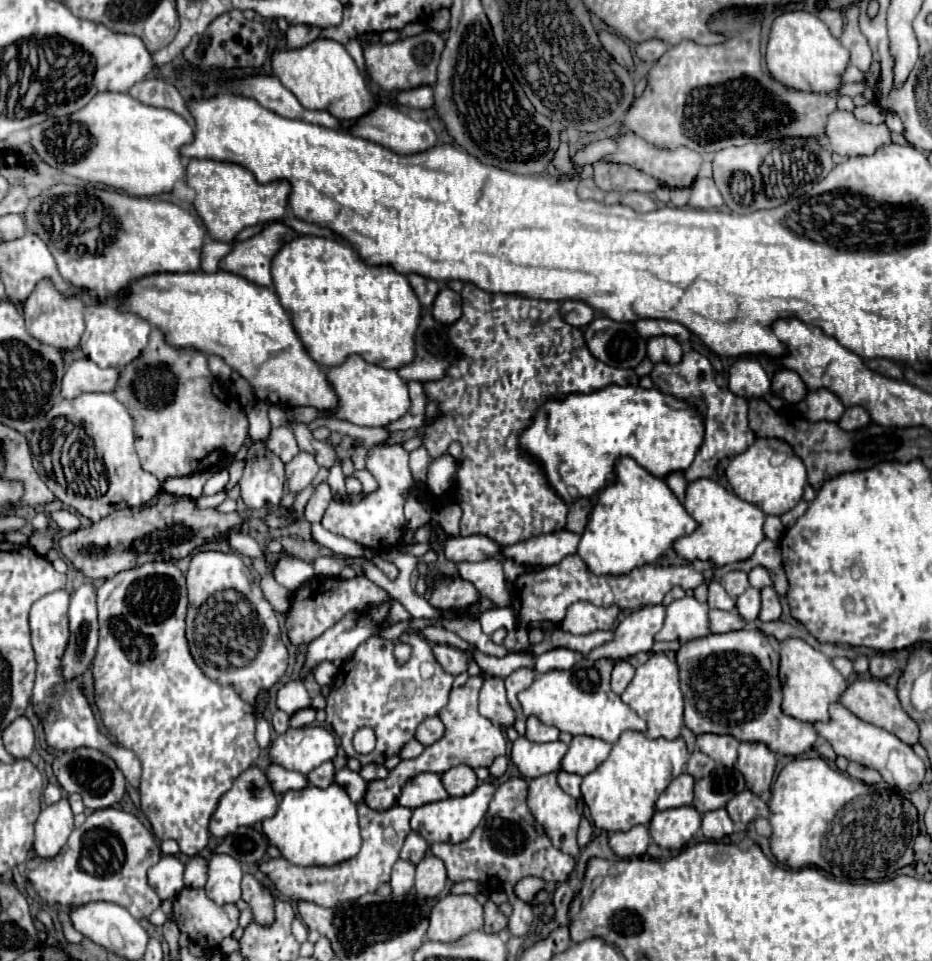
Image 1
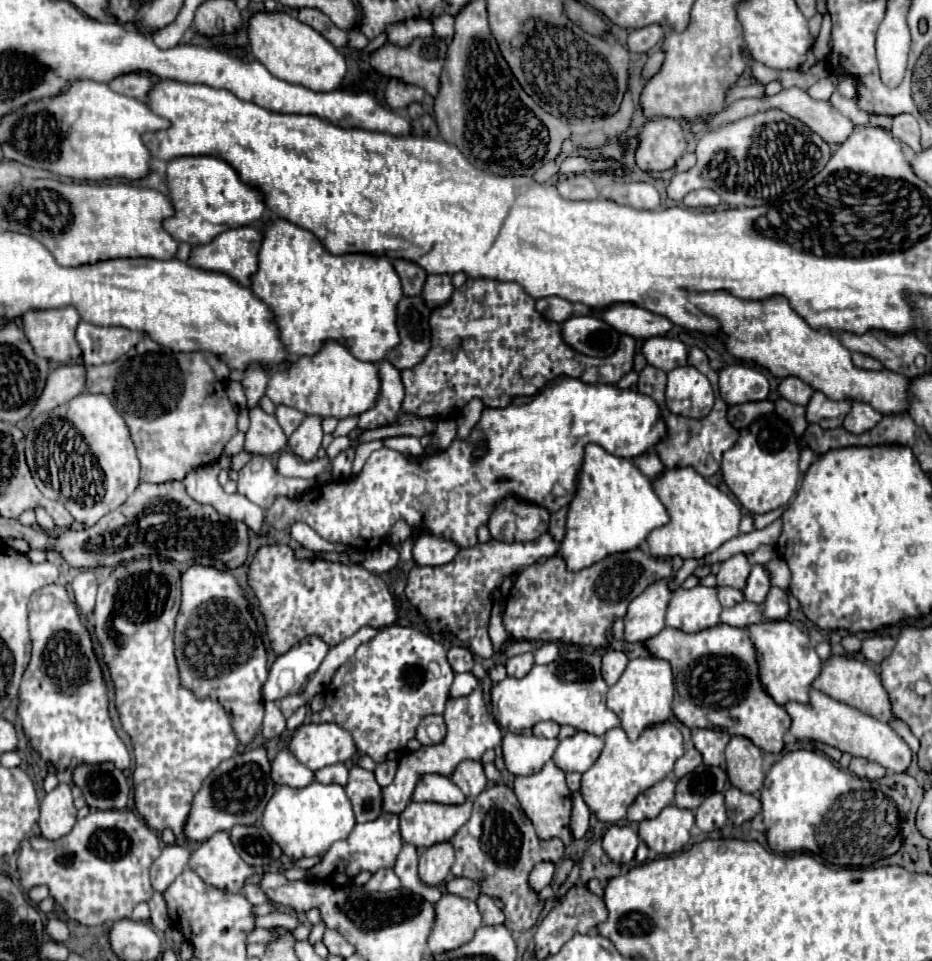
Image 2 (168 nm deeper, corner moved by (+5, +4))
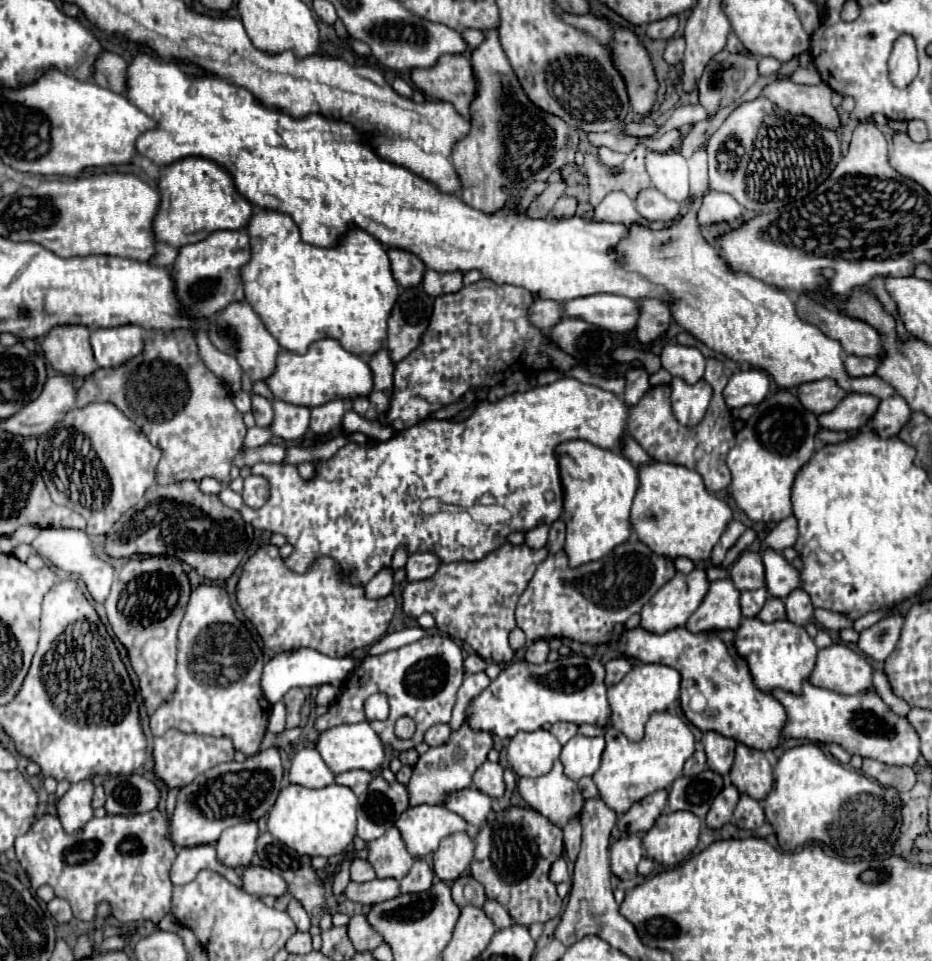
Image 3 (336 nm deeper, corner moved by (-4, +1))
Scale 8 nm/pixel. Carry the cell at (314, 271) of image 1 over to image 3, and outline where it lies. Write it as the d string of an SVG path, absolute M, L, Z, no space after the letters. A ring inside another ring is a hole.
M269 209L257 211L257 213L253 215L253 219L249 221L247 231L249 231L249 239L251 239L251 243L253 243L253 259L249 261L249 267L245 267L245 271L241 271L241 277L245 279L245 299L249 301L249 305L253 307L253 311L261 317L265 329L279 341L279 345L281 345L283 349L303 355L303 353L307 353L307 349L309 349L311 343L315 343L315 341L319 341L319 339L327 339L327 337L337 339L337 341L343 345L343 349L347 349L347 351L353 353L353 355L373 355L373 353L377 353L377 351L383 347L383 343L387 341L387 319L389 319L389 315L391 315L391 311L393 311L393 305L397 303L397 297L399 297L399 283L393 279L391 261L389 261L387 249L385 249L375 237L371 237L369 233L365 233L365 231L361 231L361 229L351 229L351 231L341 239L341 243L339 243L337 247L333 247L333 249L313 247L313 245L309 245L309 243L305 243L305 241L301 239L299 227L295 225L295 221L293 221L289 215L279 213L279 211L269 211Z

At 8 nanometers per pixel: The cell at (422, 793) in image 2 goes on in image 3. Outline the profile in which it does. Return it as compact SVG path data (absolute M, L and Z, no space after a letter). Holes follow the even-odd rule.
M467 787L461 791L449 793L443 805L449 811L461 815L473 827L481 827L481 823L485 823L485 819L491 813L491 797L477 791L477 787Z

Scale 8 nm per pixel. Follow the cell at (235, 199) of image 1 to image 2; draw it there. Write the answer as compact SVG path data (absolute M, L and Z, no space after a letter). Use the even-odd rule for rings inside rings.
M180 156L170 160L166 168L166 186L176 216L164 220L164 228L172 232L176 242L186 242L190 246L208 244L224 230L256 224L266 210L262 194L244 184L228 162L214 156Z

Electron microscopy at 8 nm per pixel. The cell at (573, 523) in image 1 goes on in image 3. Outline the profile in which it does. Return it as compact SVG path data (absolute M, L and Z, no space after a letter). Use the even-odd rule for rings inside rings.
M557 519L551 525L547 549L549 549L549 553L559 553L563 549L563 545L565 545L565 521L563 519Z

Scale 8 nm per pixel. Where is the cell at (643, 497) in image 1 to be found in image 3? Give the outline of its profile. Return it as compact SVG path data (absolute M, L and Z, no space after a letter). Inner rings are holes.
M569 441L557 447L561 463L561 481L565 483L567 543L565 553L571 567L601 559L617 545L629 541L633 533L631 505L639 489L639 471L623 453L605 451L589 441Z

